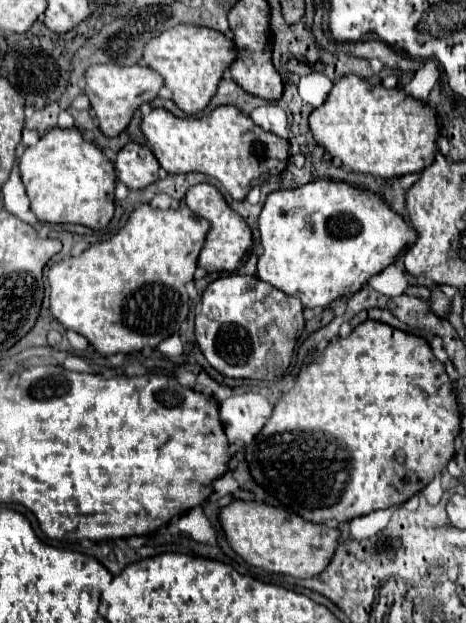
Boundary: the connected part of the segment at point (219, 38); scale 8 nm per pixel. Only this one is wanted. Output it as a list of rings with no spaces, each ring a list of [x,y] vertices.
[[[179,24],[171,30],[161,32],[155,36],[143,50],[143,62],[159,72],[165,80],[165,86],[173,94],[173,102],[187,114],[201,112],[209,100],[213,98],[217,84],[223,76],[223,72],[229,68],[229,64],[235,58],[235,46],[225,34],[203,28],[203,26],[189,26]]]

